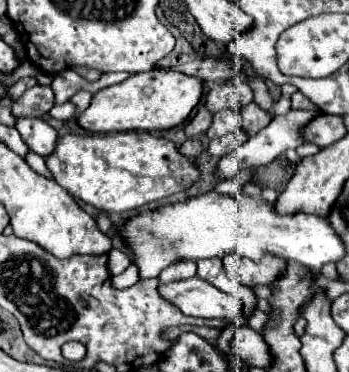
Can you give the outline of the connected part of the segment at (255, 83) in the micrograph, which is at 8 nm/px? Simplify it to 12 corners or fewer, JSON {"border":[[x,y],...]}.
{"border":[[248,76],[254,102],[272,116],[272,96],[264,80]]}

